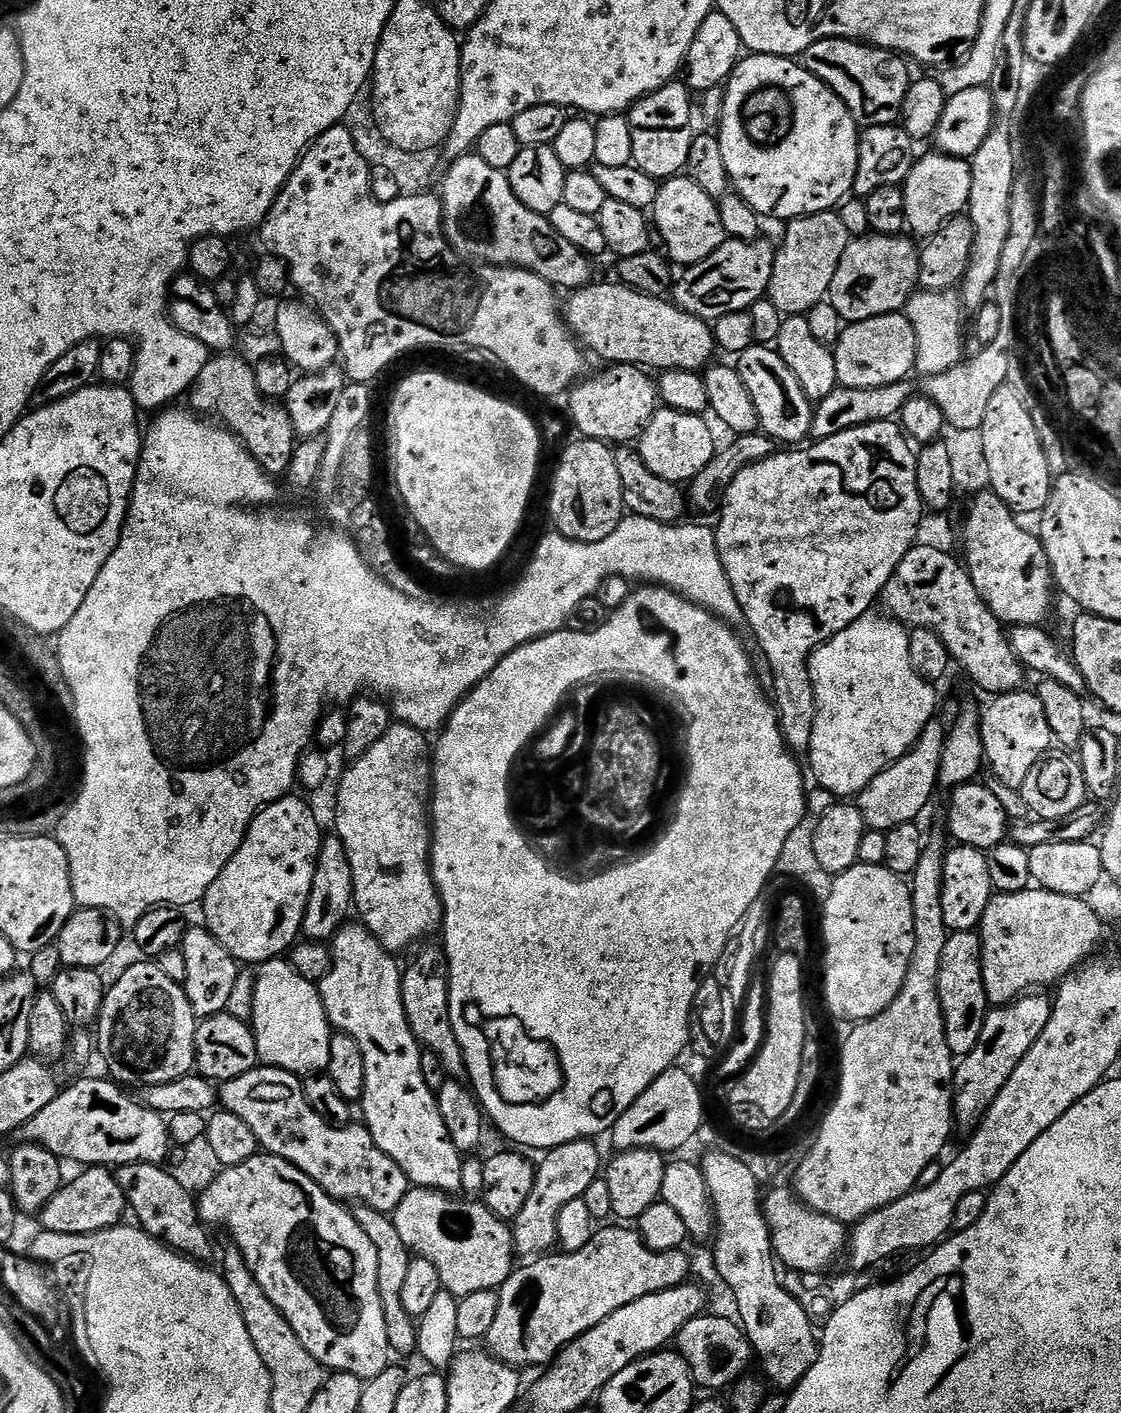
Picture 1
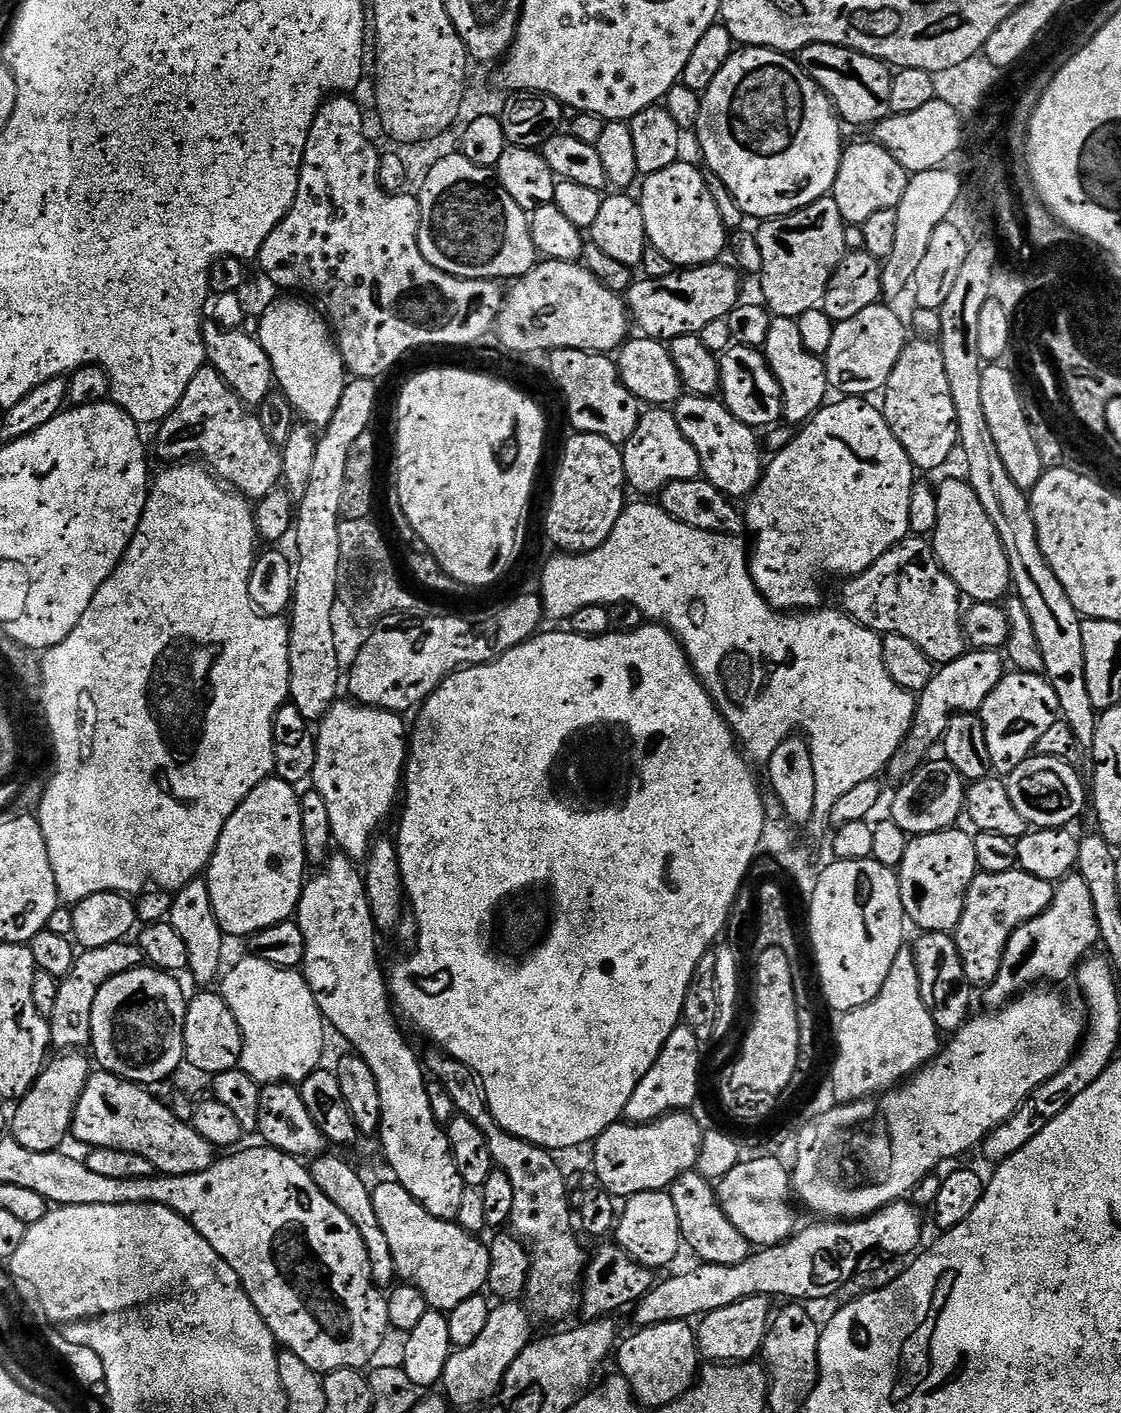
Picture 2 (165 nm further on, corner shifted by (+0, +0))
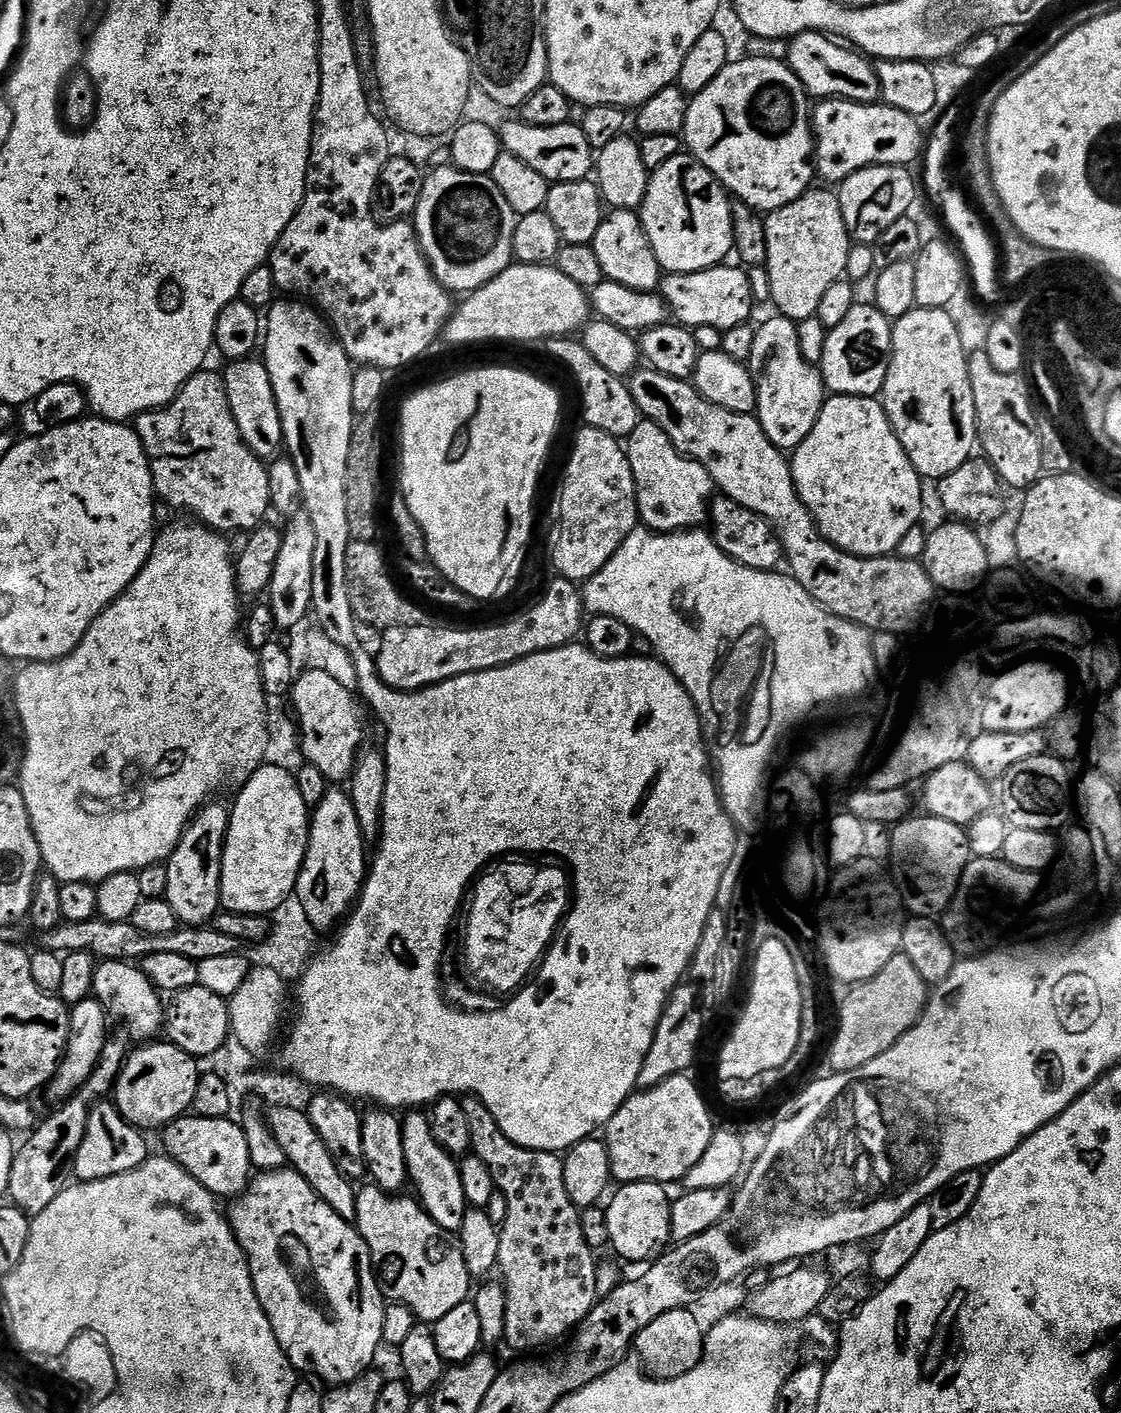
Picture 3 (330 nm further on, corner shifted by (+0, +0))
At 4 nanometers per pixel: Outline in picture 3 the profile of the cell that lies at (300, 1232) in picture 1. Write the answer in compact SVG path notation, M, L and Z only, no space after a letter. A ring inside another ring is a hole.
M288 1166L274 1172L260 1172L253 1175L245 1192L235 1197L231 1204L232 1209L227 1209L226 1212L228 1225L232 1228L232 1233L236 1236L237 1242L242 1246L242 1250L248 1259L254 1290L258 1294L258 1302L262 1302L262 1310L266 1314L266 1318L270 1318L270 1326L274 1330L274 1338L278 1338L278 1346L282 1346L286 1358L292 1363L297 1373L304 1374L304 1372L316 1371L317 1378L315 1377L315 1379L317 1381L325 1380L328 1386L335 1386L349 1384L354 1378L358 1378L364 1372L369 1371L375 1365L372 1363L376 1360L376 1351L382 1348L384 1344L382 1318L384 1317L386 1301L376 1281L376 1273L372 1271L370 1250L360 1233L349 1221L343 1220L338 1214L334 1214L334 1210L330 1210L330 1206L326 1206L326 1202L322 1202L322 1198L318 1198L318 1194L314 1194L310 1182L306 1182L306 1178L302 1178L302 1174L293 1172Z

